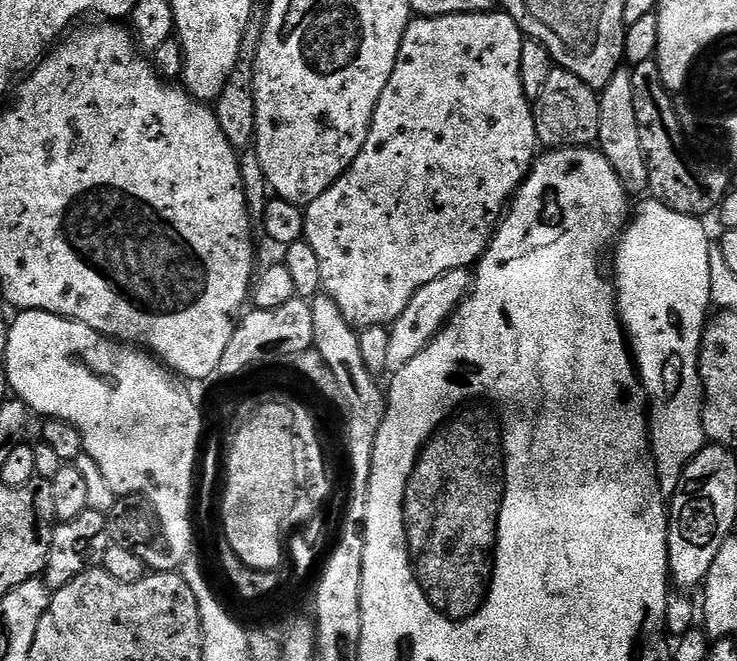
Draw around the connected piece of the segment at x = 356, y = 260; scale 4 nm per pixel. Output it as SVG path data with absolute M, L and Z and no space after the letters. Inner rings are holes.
M503 10L471 12L453 16L421 16L409 23L398 50L398 62L386 90L372 115L372 125L368 127L368 137L351 166L342 173L318 198L314 198L304 208L304 239L318 258L318 270L322 270L320 283L323 291L342 310L342 318L357 330L370 326L392 326L408 312L417 299L421 288L434 282L442 274L456 274L459 268L471 269L488 250L488 245L498 227L498 221L506 205L516 195L516 189L524 181L529 168L537 159L538 141L532 117L532 104L522 86L520 63L522 46L526 37L520 27Z

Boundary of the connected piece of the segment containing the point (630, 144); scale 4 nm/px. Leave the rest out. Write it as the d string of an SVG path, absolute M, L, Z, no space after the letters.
M627 67L617 68L614 78L599 93L598 151L610 162L614 174L628 193L648 192L648 167L642 154L642 138L638 138L638 120L634 118L632 73Z

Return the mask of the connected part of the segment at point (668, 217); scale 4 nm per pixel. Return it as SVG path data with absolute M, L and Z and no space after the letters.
M651 198L644 199L637 208L635 205L626 227L621 231L614 244L614 249L616 248L616 257L612 260L612 268L616 271L616 280L614 276L614 291L616 293L616 310L620 313L621 324L624 325L624 335L632 353L634 367L638 373L638 384L642 389L643 395L646 397L647 407L650 409L650 447L656 466L656 475L660 482L660 491L665 494L671 494L676 491L678 482L684 473L684 467L706 447L706 437L704 427L702 426L702 418L700 417L702 385L698 369L700 366L700 339L704 333L704 325L710 316L708 304L710 308L710 305L713 303L712 287L710 286L710 241L708 241L708 232L704 229L705 221L703 219L687 216L686 214L678 214L678 210L670 210L662 202Z

